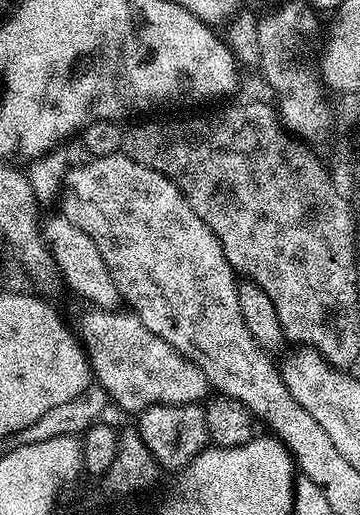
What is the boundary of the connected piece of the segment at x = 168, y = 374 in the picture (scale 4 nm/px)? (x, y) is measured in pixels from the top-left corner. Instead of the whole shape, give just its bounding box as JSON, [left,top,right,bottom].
[77,309,209,413]

